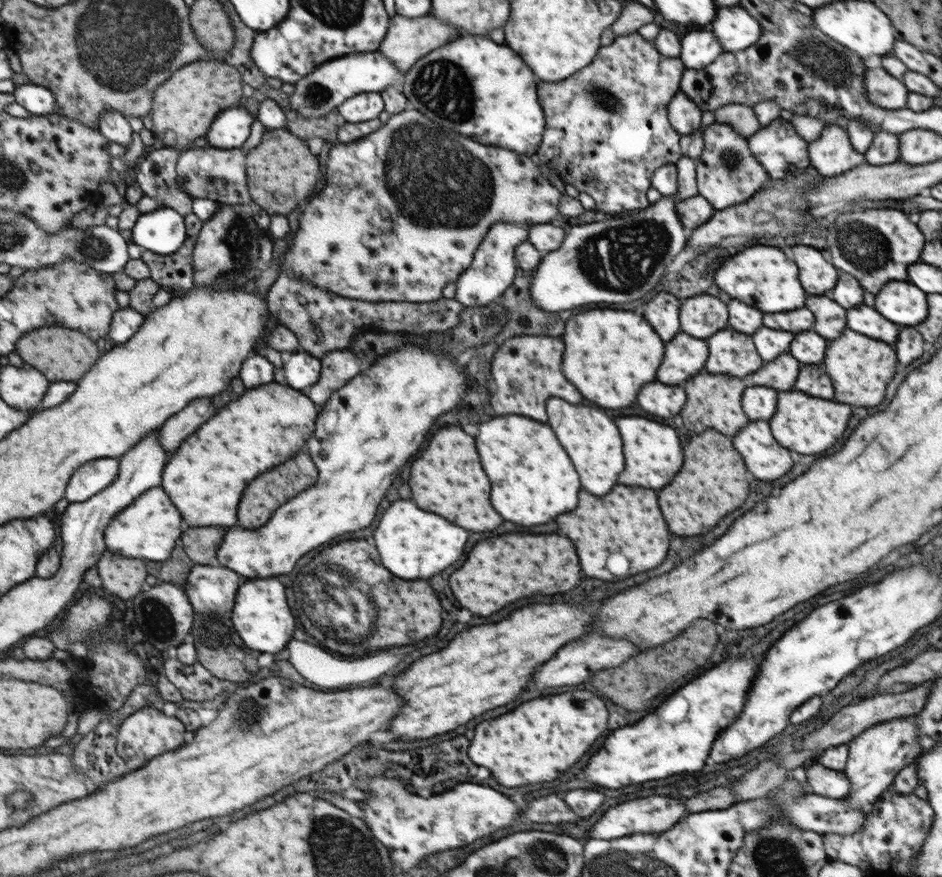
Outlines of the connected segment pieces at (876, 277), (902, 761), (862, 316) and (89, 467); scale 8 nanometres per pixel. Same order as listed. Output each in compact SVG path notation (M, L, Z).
M864 210L850 212L836 218L834 228L826 236L830 262L852 274L868 292L878 294L880 288L890 280L908 280L908 266L920 260L920 252L926 244L922 232L908 220L900 210Z
M901 716L892 720L875 724L859 734L854 740L848 743L849 754L844 774L850 781L850 792L843 799L849 801L852 808L867 808L875 803L880 795L893 784L895 776L902 771L902 768L909 767L921 756L921 746L917 737L917 723L912 716Z
M864 304L848 310L848 328L854 332L860 332L864 336L884 340L888 344L896 342L896 336L898 336L896 324L892 324L890 320L880 316L874 308L864 306Z
M105 457L91 460L78 468L66 487L66 502L76 503L100 494L117 479L120 464L117 459Z

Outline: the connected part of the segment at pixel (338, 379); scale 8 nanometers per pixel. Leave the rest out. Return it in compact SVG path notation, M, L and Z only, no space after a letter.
M350 348L326 353L321 358L320 378L306 390L308 398L321 407L331 394L342 388L349 380L361 372L361 360Z

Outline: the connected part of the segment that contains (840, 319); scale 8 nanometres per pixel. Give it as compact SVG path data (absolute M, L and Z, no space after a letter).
M808 296L806 308L814 312L814 330L824 338L838 338L846 330L846 310L826 296Z

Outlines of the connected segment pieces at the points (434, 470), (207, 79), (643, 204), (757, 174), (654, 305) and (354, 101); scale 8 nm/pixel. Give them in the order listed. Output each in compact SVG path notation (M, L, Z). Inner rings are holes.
M446 426L438 430L410 470L410 488L418 508L444 516L470 532L486 532L502 524L502 516L490 504L490 482L480 466L474 438L462 428Z
M194 62L190 68L182 68L174 80L166 80L166 84L158 88L158 104L154 104L154 112L150 112L154 133L164 139L165 147L185 151L194 138L206 138L216 114L240 102L242 79L236 68L220 62Z
M636 31L629 35L617 36L612 41L612 44L601 46L594 60L588 66L582 68L581 71L575 72L570 78L559 80L558 82L538 82L538 98L540 98L539 103L544 111L546 126L542 142L536 153L538 158L543 164L555 170L566 184L572 184L580 194L586 193L592 196L596 202L595 208L598 211L613 214L624 212L624 210L644 210L648 208L650 202L647 199L647 193L651 187L653 172L665 164L675 163L682 157L681 146L679 145L681 135L672 129L667 115L667 108L669 102L680 91L679 84L685 69L680 57L668 58L667 56L662 56L656 50L654 41L644 39Z
M714 123L704 128L704 150L695 162L698 193L715 210L744 203L756 195L768 180L766 169L754 158L746 138L734 132L732 125Z
M660 292L644 306L646 320L664 342L672 340L676 332L680 332L678 310L680 310L680 302L672 294L666 294L666 292Z
M369 92L351 96L337 108L340 122L354 123L374 120L384 110L381 93Z

